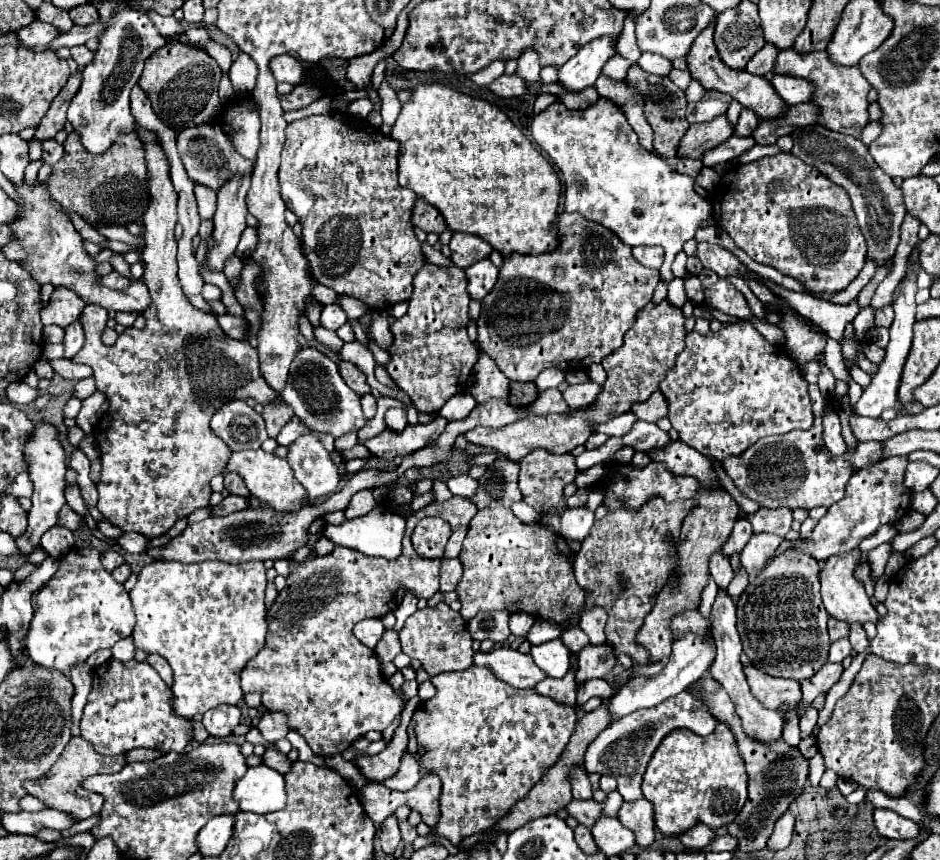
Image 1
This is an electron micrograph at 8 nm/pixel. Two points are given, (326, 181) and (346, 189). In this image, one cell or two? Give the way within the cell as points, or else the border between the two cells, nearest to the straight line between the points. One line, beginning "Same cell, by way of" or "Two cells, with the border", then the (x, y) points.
Same cell, by way of (337, 180)

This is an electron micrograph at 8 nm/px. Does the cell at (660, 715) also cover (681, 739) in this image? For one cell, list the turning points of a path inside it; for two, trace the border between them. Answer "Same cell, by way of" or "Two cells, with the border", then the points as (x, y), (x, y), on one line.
Two cells, with the border (643, 778), (654, 751), (656, 751), (664, 737), (673, 733), (676, 729), (683, 728), (693, 731), (696, 735), (707, 737), (714, 733), (719, 723)

